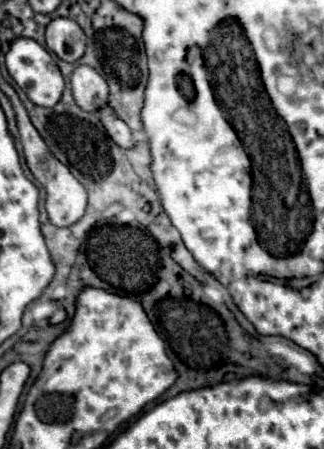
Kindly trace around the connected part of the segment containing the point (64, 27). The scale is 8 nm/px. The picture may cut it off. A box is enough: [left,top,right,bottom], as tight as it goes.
[46,17,86,63]

